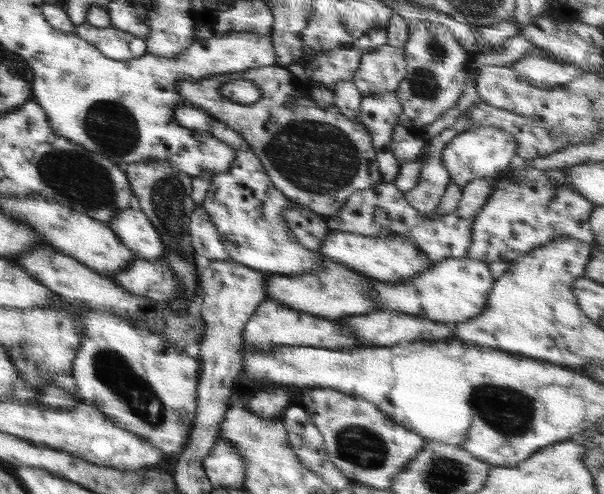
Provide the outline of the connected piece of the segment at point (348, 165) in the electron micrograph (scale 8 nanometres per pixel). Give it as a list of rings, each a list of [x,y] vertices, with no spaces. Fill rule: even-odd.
[[[274,64],[198,81],[180,81],[176,86],[184,98],[183,105],[201,107],[240,133],[259,157],[275,189],[321,217],[331,219],[344,208],[352,193],[372,189],[383,182],[377,155],[363,124],[342,115],[335,103],[320,108],[310,95],[310,88],[296,80],[286,67]],[[238,79],[252,81],[262,93],[260,100],[242,104],[220,92],[224,83]]]

